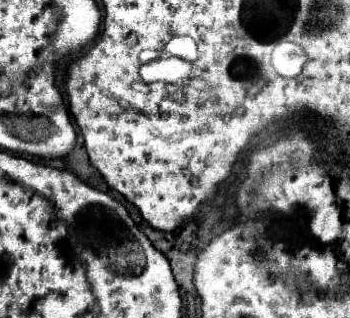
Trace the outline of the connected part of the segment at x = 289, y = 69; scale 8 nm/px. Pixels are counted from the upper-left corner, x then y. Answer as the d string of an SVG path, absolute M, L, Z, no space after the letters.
M286 39L274 41L274 49L270 53L270 65L280 77L296 79L304 71L306 63L308 63L308 53L298 43Z

